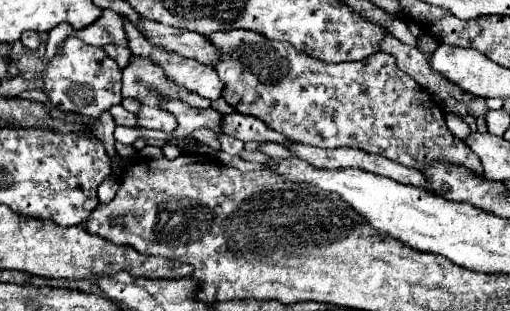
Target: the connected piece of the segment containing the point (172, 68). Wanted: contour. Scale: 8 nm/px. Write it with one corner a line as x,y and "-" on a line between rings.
124,19
124,25
126,25
128,39
130,39
130,51
136,57
152,59
154,63
164,67
166,75
176,85
182,85
188,91
198,93
200,97
206,97
210,101
222,97
224,83
218,79
214,67
202,65
194,59
172,55
168,51
160,51
160,47
152,47
152,43
148,43
148,39
144,39
144,35
140,35
140,31
128,19

